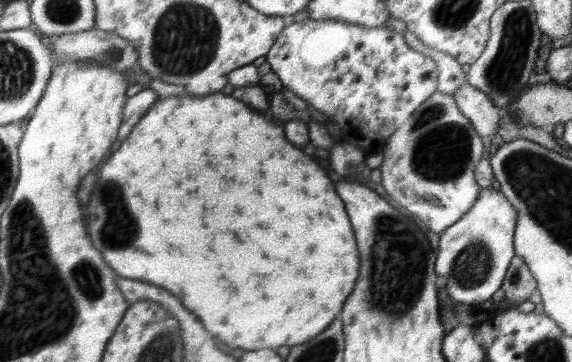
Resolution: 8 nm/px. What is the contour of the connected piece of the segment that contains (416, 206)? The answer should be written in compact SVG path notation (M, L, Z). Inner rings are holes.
M434 92L414 114L386 141L384 159L380 165L382 185L388 195L405 207L413 217L424 221L432 231L442 233L454 225L474 205L481 187L475 179L475 169L482 159L484 145L470 120L458 109L453 95Z

